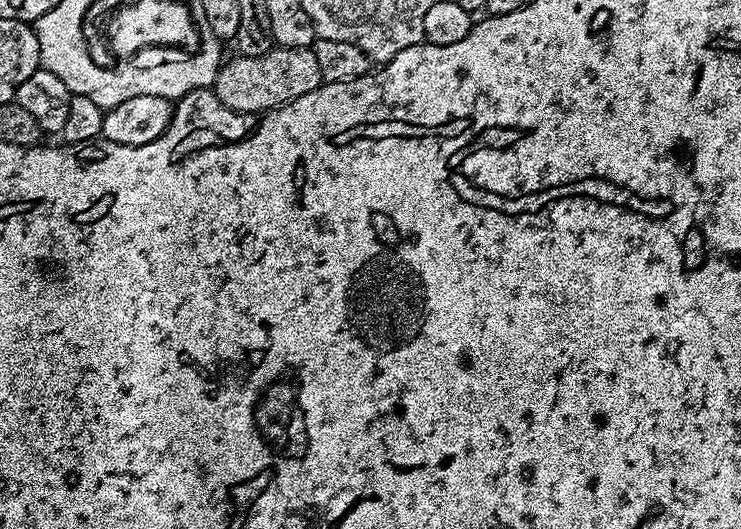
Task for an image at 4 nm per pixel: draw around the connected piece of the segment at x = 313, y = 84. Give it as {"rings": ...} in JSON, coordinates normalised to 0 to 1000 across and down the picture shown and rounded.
{"rings":[[[368,89],[367,96],[352,106],[320,104],[301,123],[291,138],[289,172],[297,193],[317,212],[333,212],[336,216],[355,216],[368,204],[379,204],[382,197],[397,193],[408,185],[408,178],[418,178],[430,166],[435,153],[429,125],[429,110],[424,110],[420,91],[379,91]]]}

